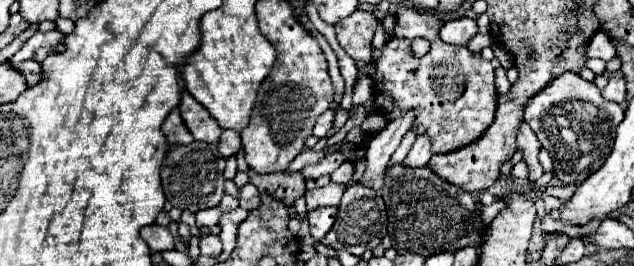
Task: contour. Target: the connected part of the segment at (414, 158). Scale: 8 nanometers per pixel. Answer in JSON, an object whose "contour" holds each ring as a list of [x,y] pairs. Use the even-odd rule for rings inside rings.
{"contour":[[[417,135],[417,139],[415,139],[415,143],[413,143],[413,147],[411,147],[411,151],[409,151],[409,155],[405,157],[405,165],[409,165],[409,167],[423,167],[423,165],[427,165],[429,163],[429,159],[431,159],[431,141],[429,141],[429,135]]]}

